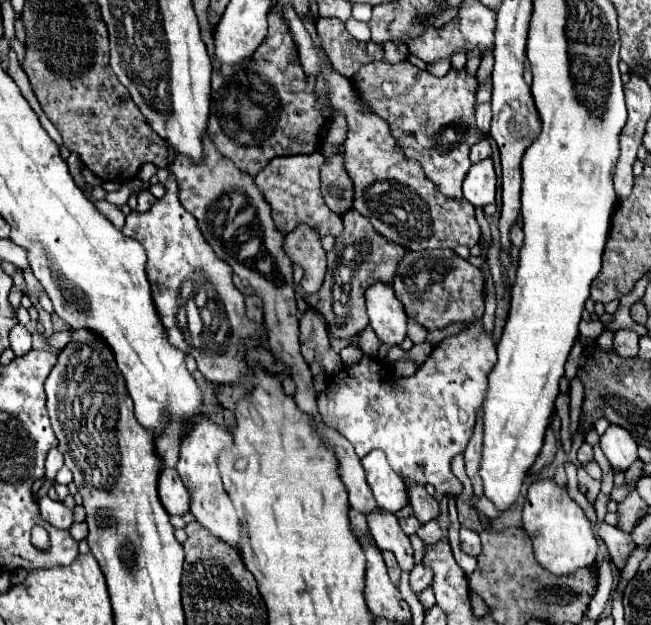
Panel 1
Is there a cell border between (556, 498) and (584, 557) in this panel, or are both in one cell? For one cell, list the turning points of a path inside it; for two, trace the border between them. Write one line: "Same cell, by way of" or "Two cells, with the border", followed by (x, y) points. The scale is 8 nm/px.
Same cell, by way of (563, 527)

